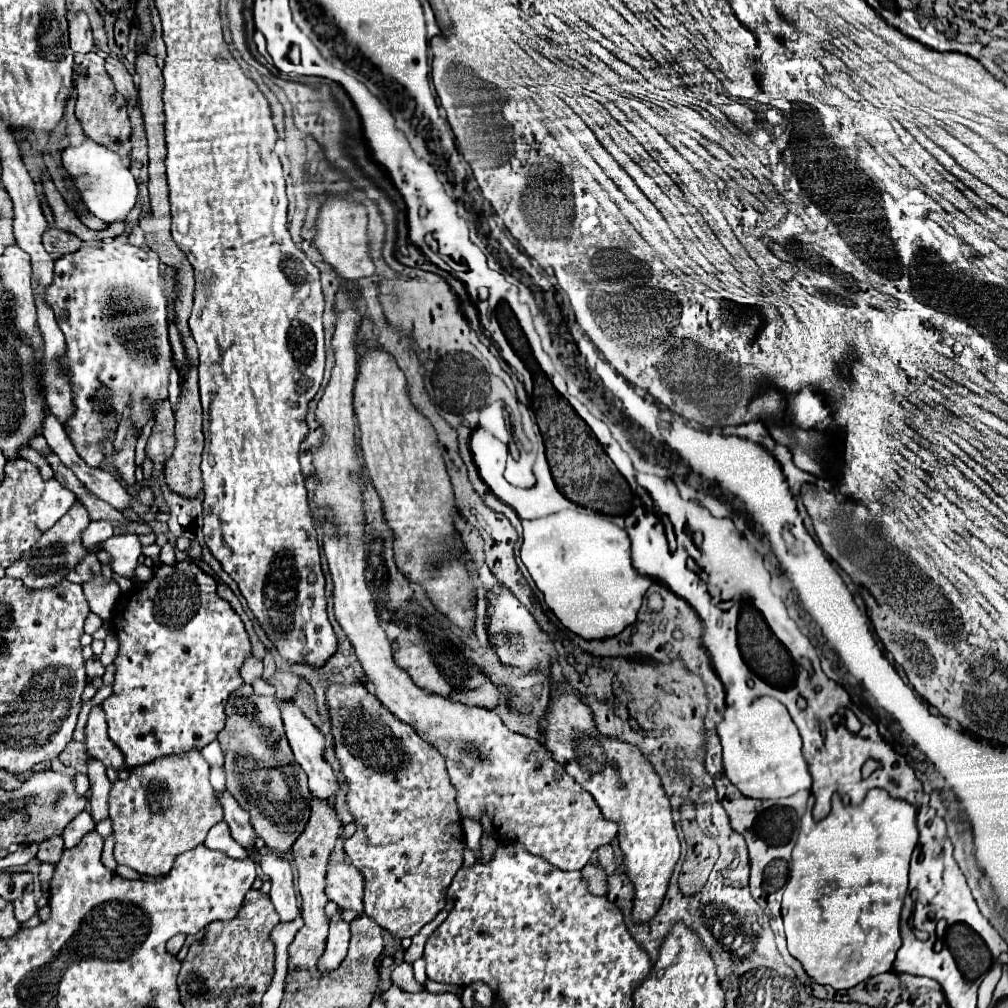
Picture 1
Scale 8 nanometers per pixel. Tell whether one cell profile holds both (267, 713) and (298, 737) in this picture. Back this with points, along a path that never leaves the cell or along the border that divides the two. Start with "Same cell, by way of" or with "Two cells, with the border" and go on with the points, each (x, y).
Two cells, with the border (278, 701), (278, 709), (280, 710), (289, 744), (291, 745), (295, 760), (305, 771), (308, 778), (308, 787), (312, 795)

